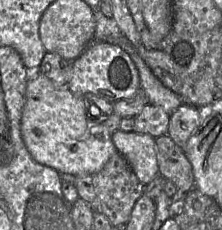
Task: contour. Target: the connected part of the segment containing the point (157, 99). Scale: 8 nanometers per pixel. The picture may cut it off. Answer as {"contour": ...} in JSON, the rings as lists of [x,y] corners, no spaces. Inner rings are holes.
{"contour":[[[131,52],[129,56],[138,70],[140,85],[148,97],[149,104],[161,107],[171,115],[183,104],[180,96],[162,84],[138,52]]]}

